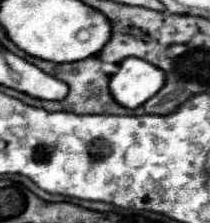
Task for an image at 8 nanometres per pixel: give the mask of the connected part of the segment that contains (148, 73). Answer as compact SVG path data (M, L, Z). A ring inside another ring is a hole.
M126 58L118 72L110 76L108 88L114 100L124 108L138 108L164 86L164 72L142 58Z

